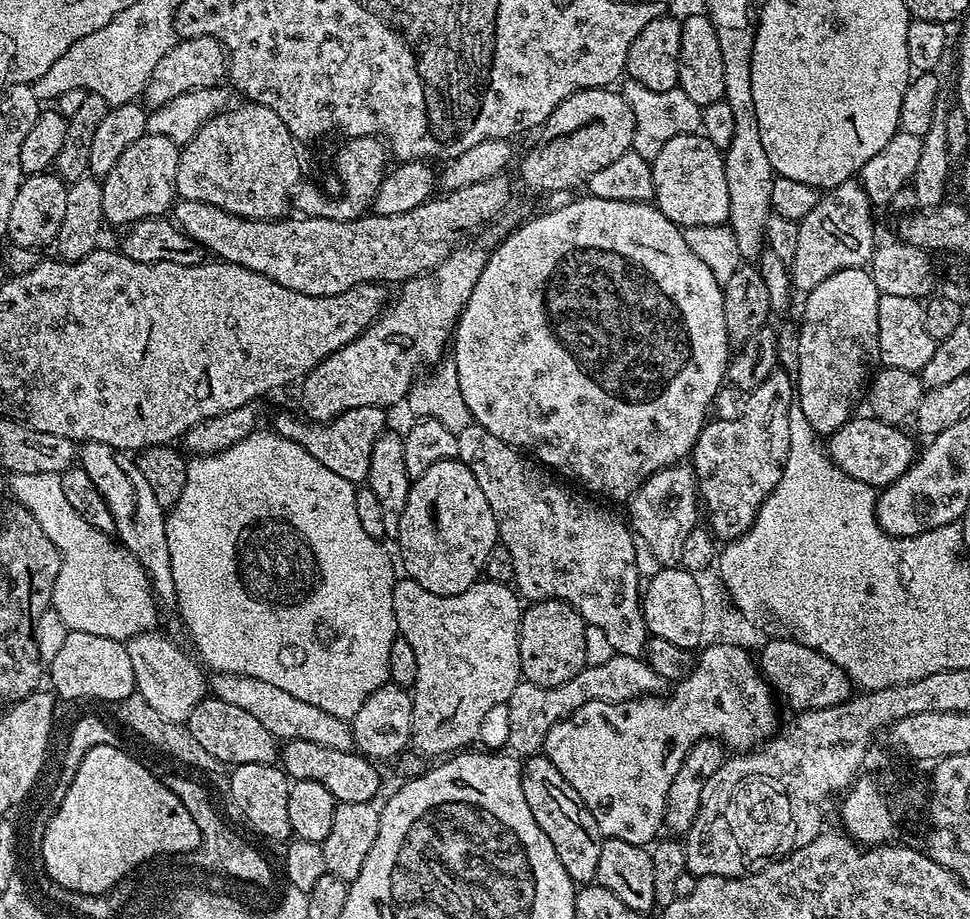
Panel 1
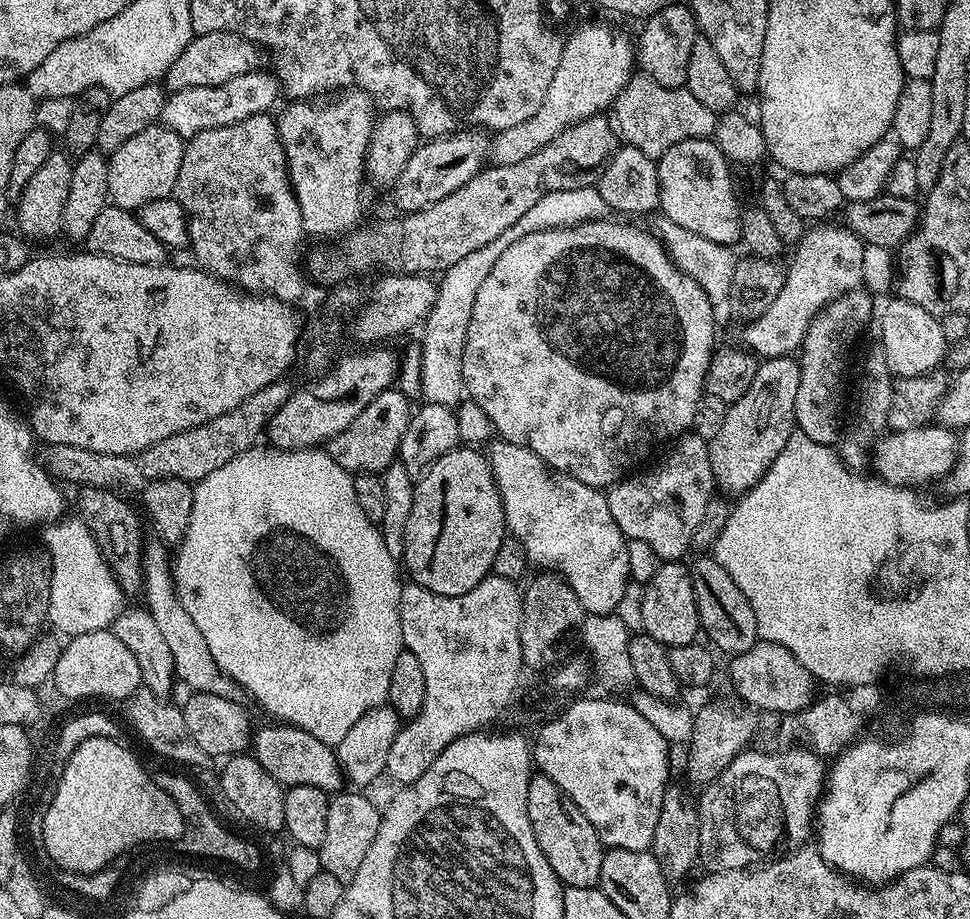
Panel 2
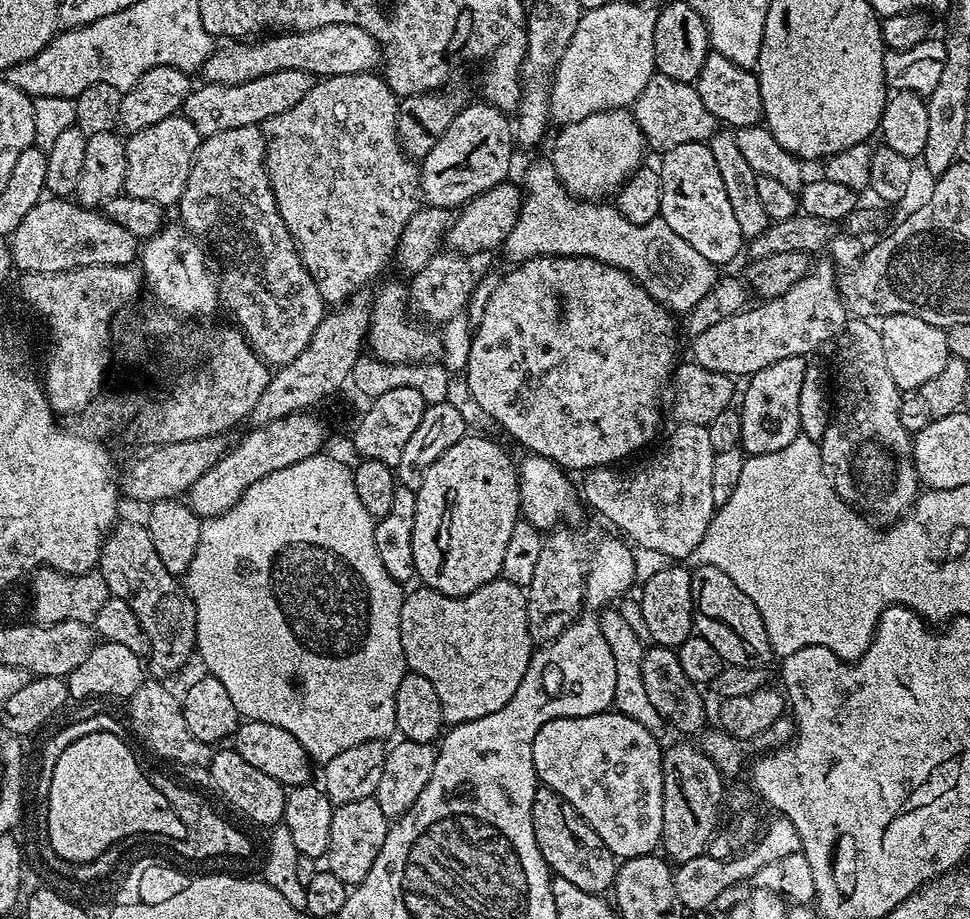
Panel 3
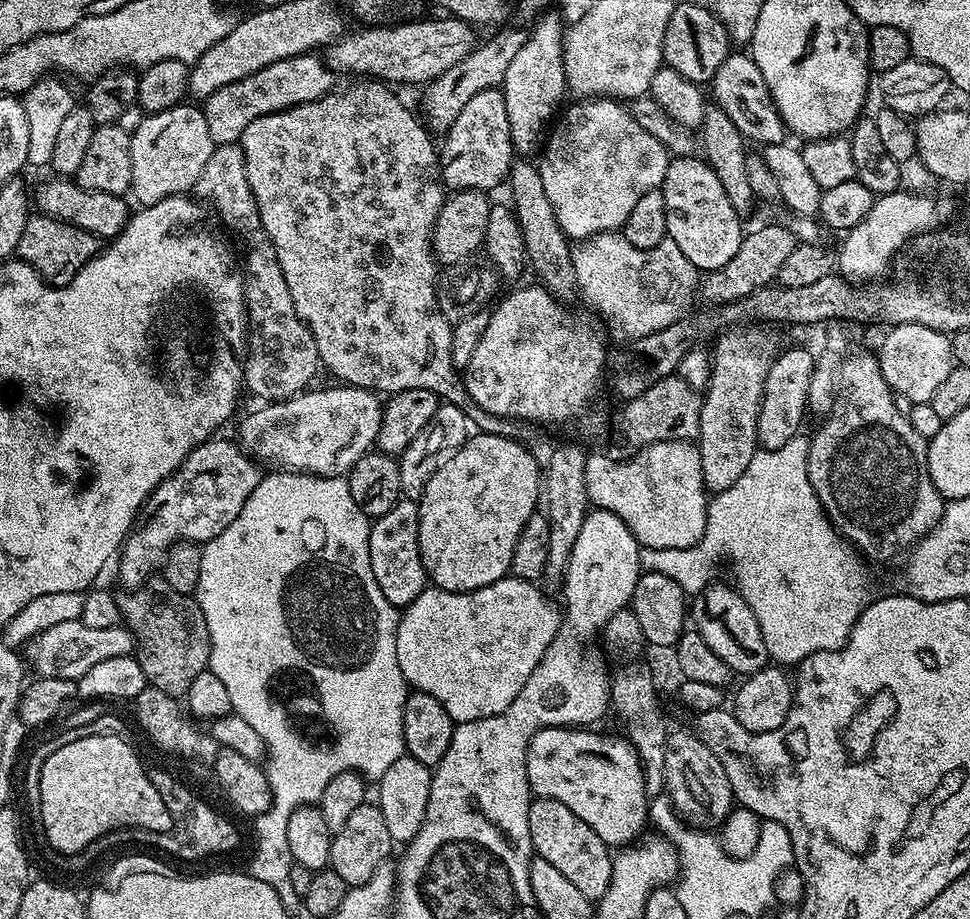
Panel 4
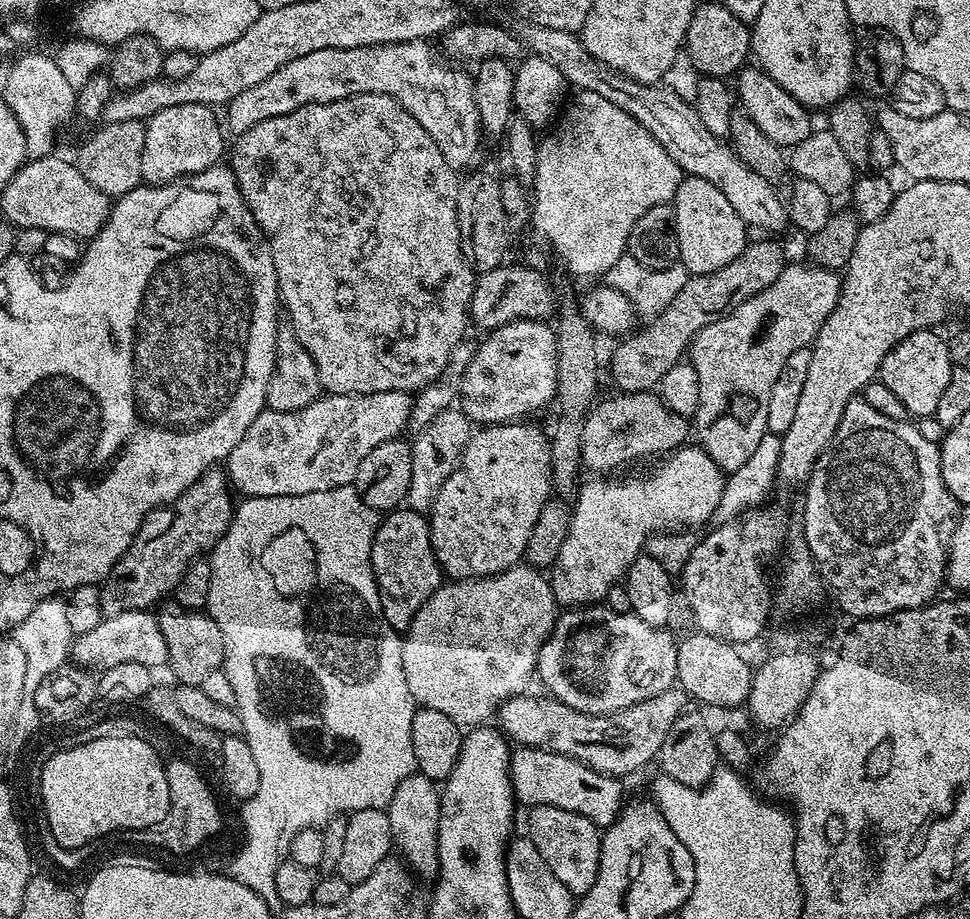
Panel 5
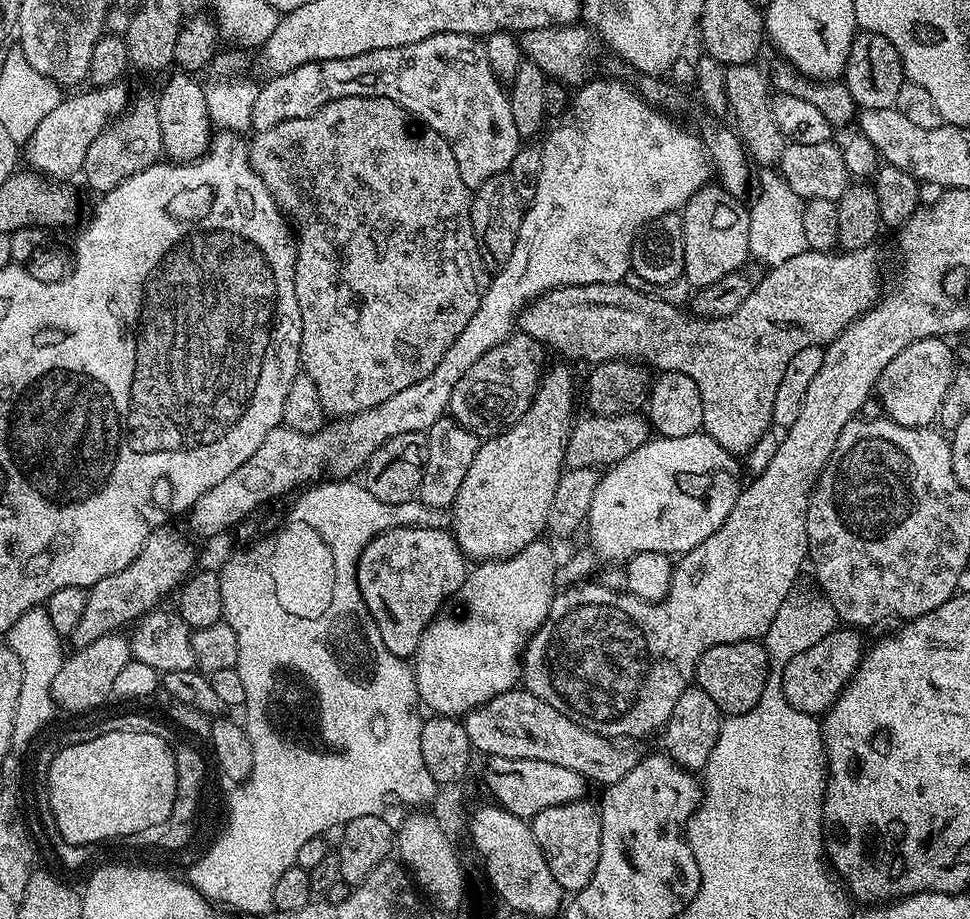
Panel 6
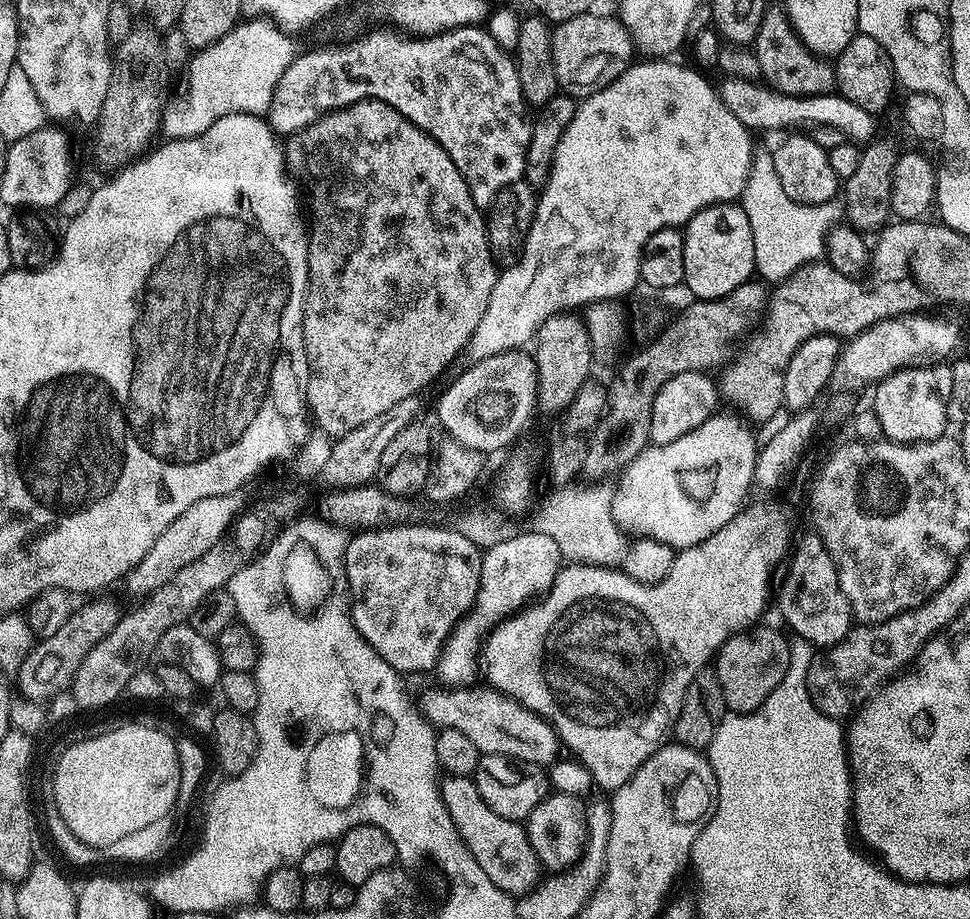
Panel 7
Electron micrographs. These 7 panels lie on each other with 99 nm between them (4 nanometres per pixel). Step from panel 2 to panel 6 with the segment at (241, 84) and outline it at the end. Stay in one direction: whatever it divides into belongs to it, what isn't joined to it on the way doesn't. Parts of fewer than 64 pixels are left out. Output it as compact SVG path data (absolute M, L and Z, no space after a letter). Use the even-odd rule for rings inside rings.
M449 32L434 34L410 46L370 50L366 54L358 54L345 60L306 62L286 74L273 76L265 81L265 84L259 85L256 93L252 111L253 133L270 130L270 126L278 126L278 122L290 122L290 118L306 118L306 114L314 114L314 110L338 98L351 96L390 98L390 102L406 109L409 116L419 120L430 130L442 134L442 138L446 138L454 154L454 162L458 162L458 174L462 174L462 182L466 182L470 190L482 186L482 182L486 182L488 178L505 175L508 167L514 162L514 154L518 154L522 146L518 126L514 126L514 114L510 110L505 85L497 79L494 70L490 70L490 58L486 58L484 45L474 36Z

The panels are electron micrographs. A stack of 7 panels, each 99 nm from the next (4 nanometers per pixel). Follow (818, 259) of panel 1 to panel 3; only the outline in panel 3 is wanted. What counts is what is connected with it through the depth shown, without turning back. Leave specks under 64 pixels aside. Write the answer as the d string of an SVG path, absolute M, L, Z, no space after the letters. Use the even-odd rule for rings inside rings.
M820 258L811 265L808 275L803 276L786 294L782 294L773 300L765 300L749 307L743 312L734 314L730 318L724 318L722 322L714 322L714 326L706 326L702 334L698 334L691 341L691 359L698 367L710 371L718 371L733 378L747 378L753 376L758 370L766 366L774 366L774 362L782 362L782 358L794 358L802 356L811 357L815 348L820 348L824 343L835 341L836 337L844 329L844 325L850 319L850 313L844 306L844 300L840 296L840 285L838 283L838 272L831 259Z

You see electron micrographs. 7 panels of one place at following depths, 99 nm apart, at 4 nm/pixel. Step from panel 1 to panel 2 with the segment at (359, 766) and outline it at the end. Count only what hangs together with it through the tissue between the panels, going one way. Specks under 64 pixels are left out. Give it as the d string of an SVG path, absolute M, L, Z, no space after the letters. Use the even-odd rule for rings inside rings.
M268 722L265 728L257 727L252 733L250 755L276 779L281 786L318 786L318 790L335 794L345 787L346 777L340 769L340 759L336 757L333 745L318 742L314 734L296 728L293 724Z

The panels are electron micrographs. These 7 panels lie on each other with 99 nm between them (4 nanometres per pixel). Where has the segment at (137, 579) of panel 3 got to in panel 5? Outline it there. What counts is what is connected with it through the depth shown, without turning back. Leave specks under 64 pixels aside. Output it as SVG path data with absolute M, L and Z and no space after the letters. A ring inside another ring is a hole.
M164 602L159 605L155 617L162 630L162 638L166 638L167 667L172 668L173 674L177 676L175 679L179 683L199 686L202 678L223 669L224 639L222 630L218 630L218 626L207 611L184 608L175 602Z

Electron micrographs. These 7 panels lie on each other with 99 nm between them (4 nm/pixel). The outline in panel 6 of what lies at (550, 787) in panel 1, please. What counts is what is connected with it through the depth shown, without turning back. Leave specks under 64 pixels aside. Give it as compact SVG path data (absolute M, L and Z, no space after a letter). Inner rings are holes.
M587 799L566 802L562 806L550 806L550 810L542 810L532 817L532 833L538 838L538 846L542 846L542 858L546 858L546 866L550 866L550 874L558 881L558 886L564 888L565 893L580 892L590 878L594 878L594 866L598 866L598 858L602 850L602 822L600 810L595 803L588 804Z

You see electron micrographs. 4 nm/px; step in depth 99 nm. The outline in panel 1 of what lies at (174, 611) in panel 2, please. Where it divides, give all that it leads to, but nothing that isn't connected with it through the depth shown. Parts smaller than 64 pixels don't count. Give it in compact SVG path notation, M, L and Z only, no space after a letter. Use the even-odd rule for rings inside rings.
M85 441L77 449L77 463L92 480L102 500L107 504L114 522L117 541L142 566L148 576L153 597L157 605L175 605L176 587L170 566L169 542L166 540L165 522L167 515L154 495L150 482L140 468L130 466L126 470L118 460L117 451L105 443ZM216 672L213 677L210 680L211 695L222 702L230 702L230 706L246 710L246 714L262 722L277 741L301 740L315 742L317 746L326 746L330 750L353 751L352 725L345 717L326 714L326 710L318 710L318 706L310 706L310 702L302 702L302 698L294 698L294 694L286 694L286 690L270 686L270 682L258 678L233 672Z

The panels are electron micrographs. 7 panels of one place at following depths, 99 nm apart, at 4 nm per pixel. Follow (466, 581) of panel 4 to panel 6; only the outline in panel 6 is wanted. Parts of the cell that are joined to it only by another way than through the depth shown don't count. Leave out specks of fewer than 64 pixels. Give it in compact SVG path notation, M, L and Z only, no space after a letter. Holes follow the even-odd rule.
M556 364L549 372L547 369L541 375L536 397L524 417L497 436L487 437L481 443L478 454L474 454L474 462L470 462L470 470L466 470L466 478L462 478L462 486L458 486L456 500L450 509L450 531L469 561L502 560L518 554L545 535L550 502L554 498L560 473L566 468L564 455L574 425L572 391L575 388L577 391L577 381L576 384L572 381L572 372L566 365Z

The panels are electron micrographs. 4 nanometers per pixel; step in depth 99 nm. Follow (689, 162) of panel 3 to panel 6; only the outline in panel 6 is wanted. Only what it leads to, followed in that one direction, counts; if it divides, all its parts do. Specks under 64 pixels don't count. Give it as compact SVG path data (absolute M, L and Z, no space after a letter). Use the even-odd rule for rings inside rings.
M712 182L700 188L688 199L682 209L684 218L684 241L686 242L686 254L684 255L684 275L693 289L699 290L726 278L726 274L739 272L749 263L750 253L750 218L748 208L743 199L730 195L719 183Z

